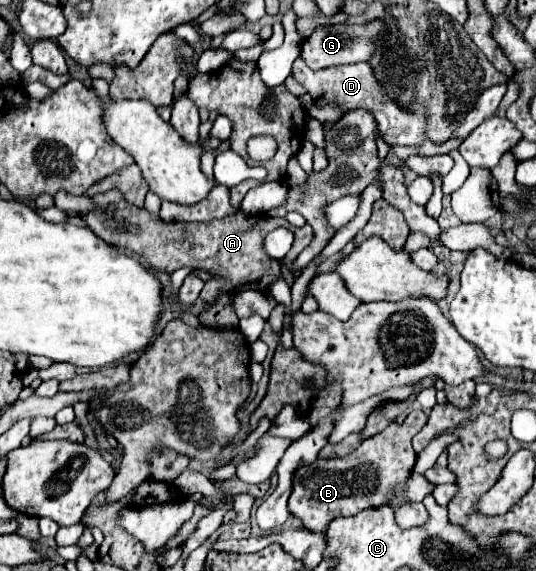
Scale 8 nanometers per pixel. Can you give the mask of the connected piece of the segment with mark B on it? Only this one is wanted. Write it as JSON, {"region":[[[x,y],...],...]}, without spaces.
{"region":[[[415,410],[407,416],[403,424],[391,422],[383,432],[371,436],[357,448],[357,452],[351,452],[349,456],[343,458],[317,458],[313,464],[303,464],[301,468],[295,470],[293,474],[293,490],[289,496],[289,512],[297,516],[303,526],[311,532],[325,532],[327,524],[333,518],[339,516],[353,516],[361,512],[363,508],[379,508],[379,506],[391,506],[389,504],[389,492],[391,490],[405,490],[407,480],[411,478],[411,470],[415,464],[415,450],[411,446],[409,436],[413,438],[427,422],[427,416],[423,410]]]}

